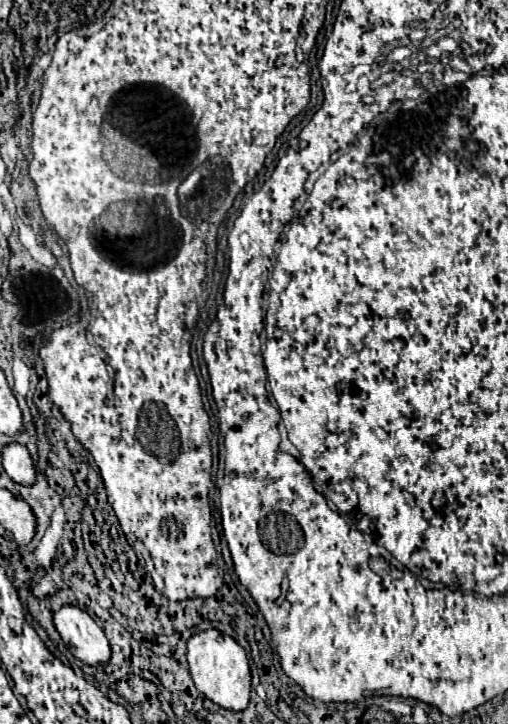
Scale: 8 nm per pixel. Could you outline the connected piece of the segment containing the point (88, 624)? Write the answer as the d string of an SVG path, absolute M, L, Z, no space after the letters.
M63 606L55 612L55 628L69 652L89 666L109 662L111 646L95 620L77 606Z

